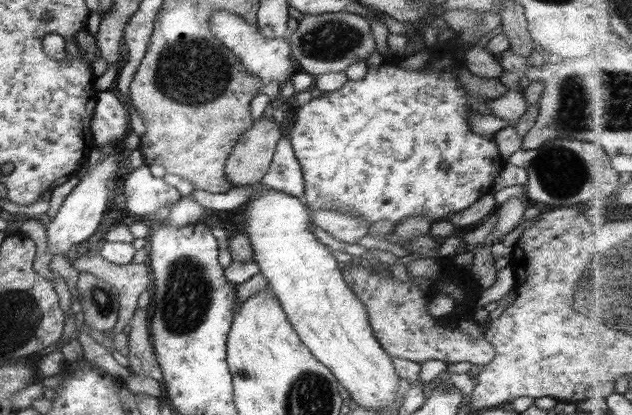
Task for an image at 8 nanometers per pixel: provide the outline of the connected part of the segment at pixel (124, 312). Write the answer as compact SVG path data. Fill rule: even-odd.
M86 253L72 263L76 272L86 272L111 284L117 292L119 311L117 321L109 331L109 336L121 332L122 327L129 324L136 307L136 299L152 284L146 263L124 264L118 266L102 259L100 255L91 256Z

